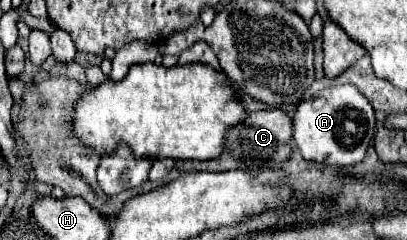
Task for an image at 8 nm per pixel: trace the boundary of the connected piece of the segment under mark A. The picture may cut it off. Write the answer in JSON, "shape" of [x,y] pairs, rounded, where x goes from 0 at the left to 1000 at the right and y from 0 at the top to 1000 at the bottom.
{"shape":[[[813,358],[730,442],[720,475],[720,583],[749,667],[862,692],[892,667],[902,608],[921,558],[921,525],[921,458],[872,358]]]}

